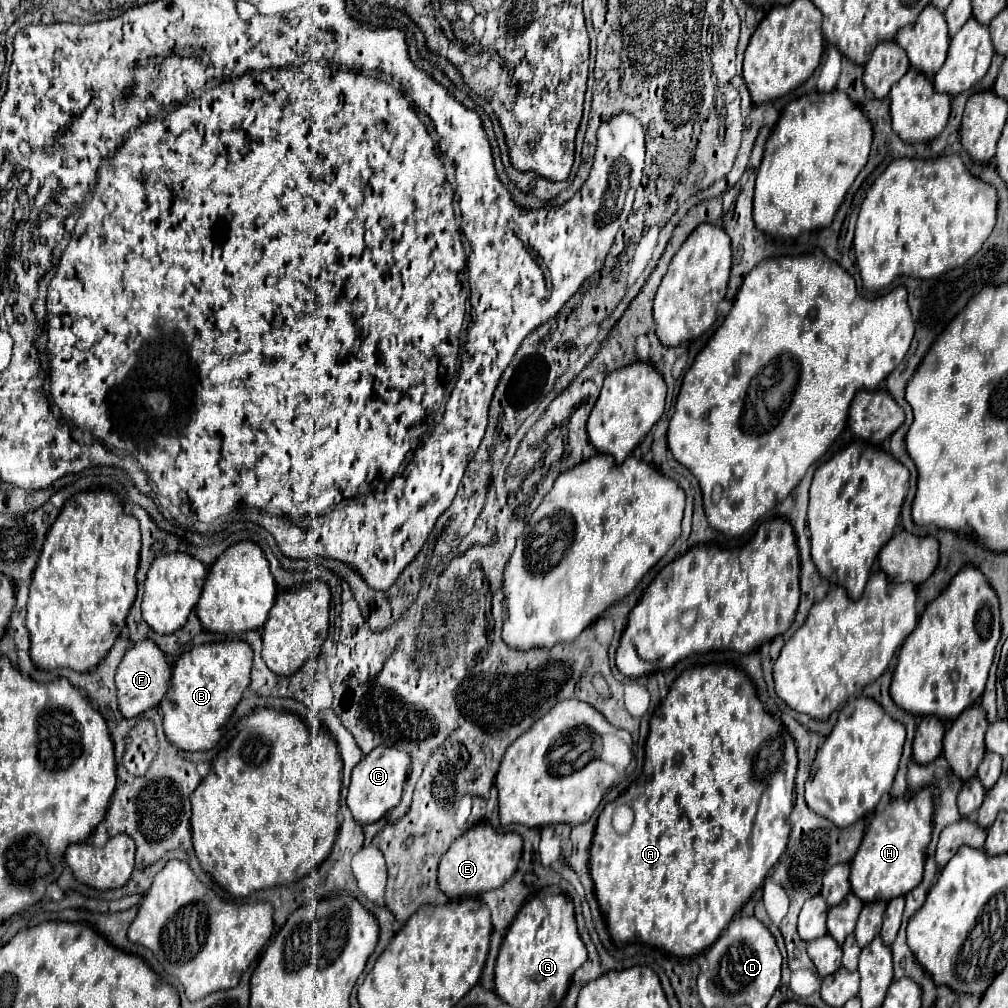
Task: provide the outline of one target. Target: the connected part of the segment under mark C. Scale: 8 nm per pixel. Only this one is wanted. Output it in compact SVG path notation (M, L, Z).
M374 748L354 766L348 790L348 808L360 824L372 824L398 806L402 798L402 786L410 774L410 764L412 758L406 752L394 748Z

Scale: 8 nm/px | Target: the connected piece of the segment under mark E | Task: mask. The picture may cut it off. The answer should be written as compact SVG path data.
M476 824L462 836L458 836L442 856L438 868L438 884L442 892L446 892L446 896L450 898L494 890L516 872L520 854L522 854L520 834L514 832L500 834L490 824Z

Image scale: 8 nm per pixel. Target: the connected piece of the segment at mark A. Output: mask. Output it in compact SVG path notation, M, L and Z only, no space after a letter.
M708 664L696 666L682 672L676 682L670 686L668 696L662 700L662 704L656 708L656 712L650 718L650 734L646 738L646 758L644 758L644 782L632 786L620 800L630 804L634 808L634 824L626 834L618 834L612 828L612 820L598 820L598 828L594 834L594 844L590 846L590 874L594 880L594 892L598 898L598 904L602 908L602 914L606 916L606 924L610 928L610 934L616 942L646 942L658 948L668 950L676 956L690 956L700 954L714 940L720 936L720 932L726 928L726 924L732 920L732 916L742 908L744 902L752 896L754 890L758 890L770 872L770 868L778 862L782 856L788 836L790 836L790 812L794 806L794 778L798 768L798 756L796 756L796 744L786 726L778 720L774 720L764 704L758 700L754 684L746 676L746 672L738 670L736 666L724 666Z

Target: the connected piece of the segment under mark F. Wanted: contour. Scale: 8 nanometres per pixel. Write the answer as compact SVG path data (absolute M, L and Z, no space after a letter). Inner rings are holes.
M152 640L136 642L122 658L116 670L116 690L118 690L118 708L124 718L134 718L148 708L160 704L162 696L168 690L170 680L170 666L166 664L164 652Z

